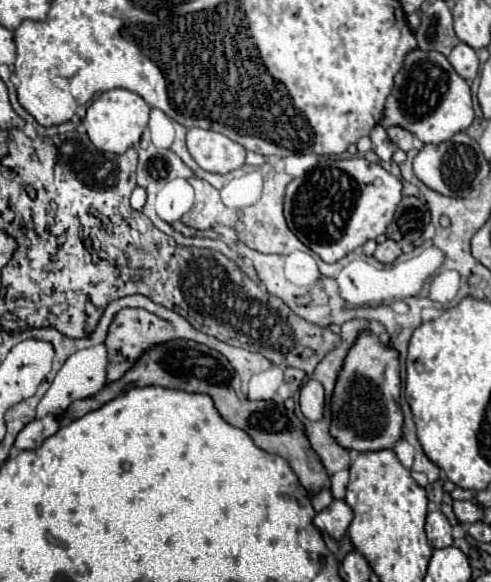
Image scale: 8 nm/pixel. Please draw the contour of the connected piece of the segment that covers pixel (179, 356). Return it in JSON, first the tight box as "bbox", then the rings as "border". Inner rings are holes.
{"bbox":[66,340,330,494],"border":[[[174,340],[174,342],[160,344],[156,348],[150,348],[134,364],[132,370],[128,370],[118,382],[108,384],[96,396],[74,402],[66,410],[66,418],[68,420],[82,418],[84,414],[88,414],[92,410],[98,410],[106,402],[114,400],[120,394],[124,394],[132,386],[152,386],[152,384],[156,384],[156,386],[178,388],[178,390],[186,390],[186,392],[204,392],[214,400],[216,410],[222,414],[222,418],[228,424],[232,424],[236,428],[242,428],[254,440],[254,444],[260,446],[262,450],[286,458],[288,464],[292,466],[294,474],[298,476],[300,484],[310,494],[318,494],[318,492],[322,492],[322,488],[328,488],[330,486],[330,474],[322,466],[318,454],[312,450],[302,420],[298,420],[294,414],[288,414],[288,410],[282,404],[276,404],[276,402],[240,400],[236,396],[236,392],[232,390],[232,386],[230,386],[230,378],[232,378],[232,366],[230,366],[230,362],[226,362],[226,358],[222,358],[222,354],[218,354],[216,350],[210,350],[208,346],[202,346],[198,342]]]}

